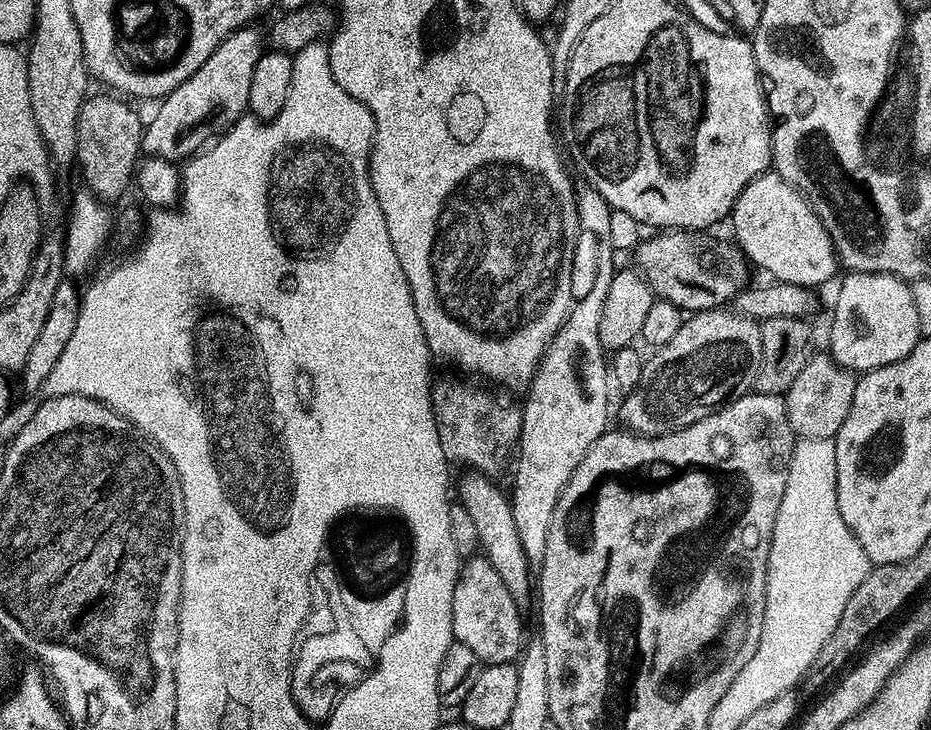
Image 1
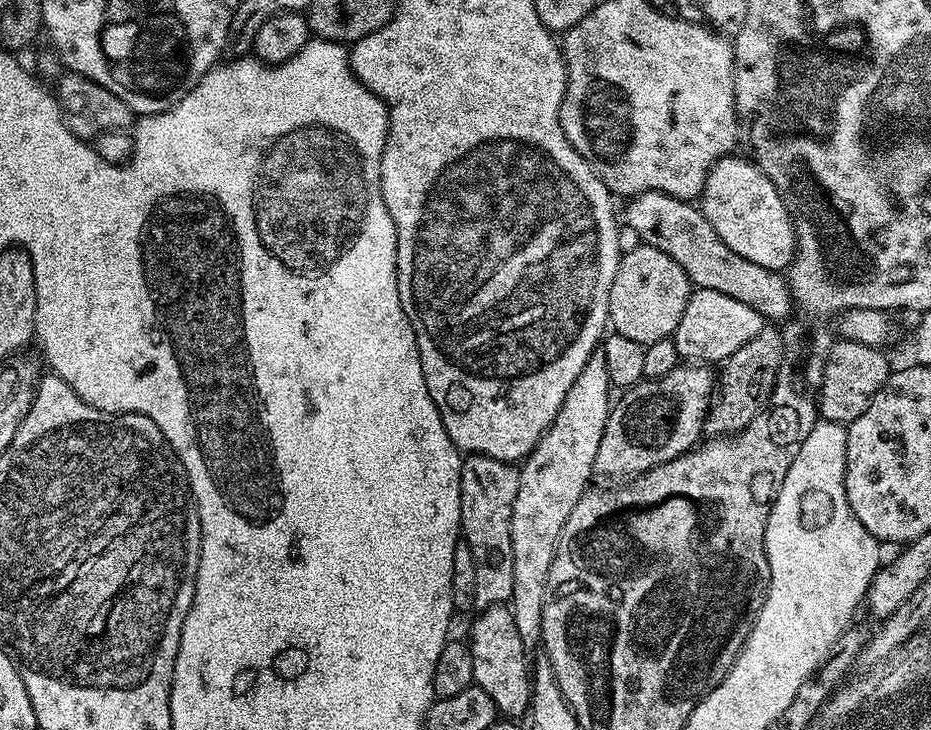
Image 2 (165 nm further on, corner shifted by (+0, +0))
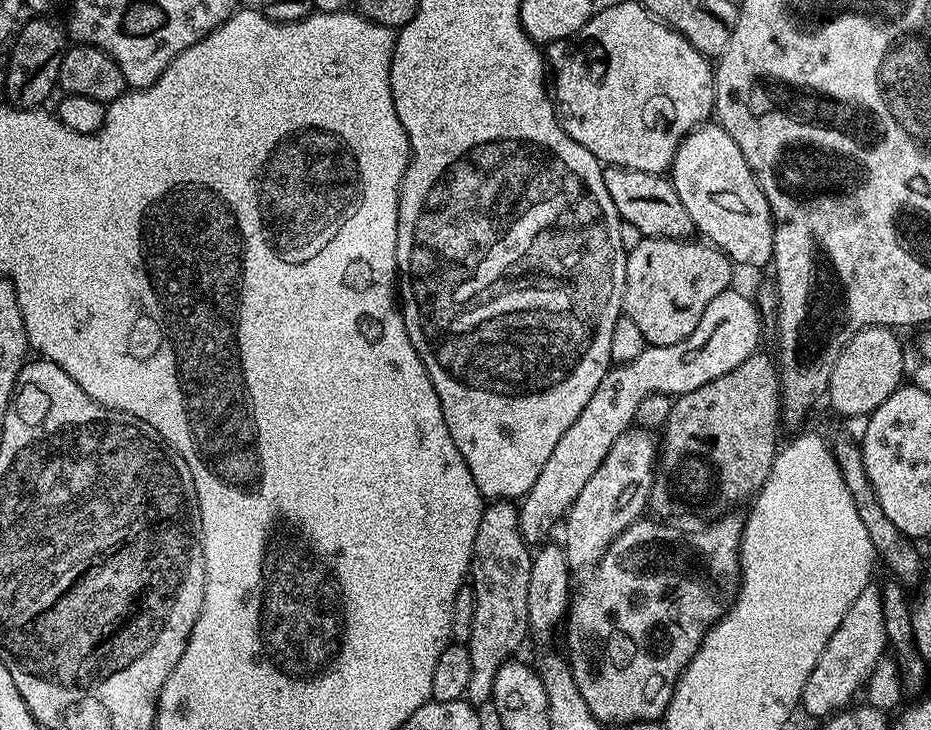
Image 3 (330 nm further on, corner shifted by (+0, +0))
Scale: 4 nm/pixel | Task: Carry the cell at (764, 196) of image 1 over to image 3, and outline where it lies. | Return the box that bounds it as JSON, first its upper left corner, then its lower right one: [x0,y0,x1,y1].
[670,122,776,268]

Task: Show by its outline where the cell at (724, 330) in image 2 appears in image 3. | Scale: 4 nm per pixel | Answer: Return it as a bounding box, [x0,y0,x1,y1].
[519,290,762,546]

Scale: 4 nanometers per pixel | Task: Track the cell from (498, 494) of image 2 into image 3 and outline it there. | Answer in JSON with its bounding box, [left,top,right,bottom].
[464,500,532,705]

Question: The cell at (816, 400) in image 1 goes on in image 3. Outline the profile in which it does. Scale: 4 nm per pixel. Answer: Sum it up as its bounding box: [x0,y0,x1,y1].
[826,324,906,418]

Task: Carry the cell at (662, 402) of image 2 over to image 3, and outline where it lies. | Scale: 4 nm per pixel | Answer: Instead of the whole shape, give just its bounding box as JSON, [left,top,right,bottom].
[562,426,658,569]

